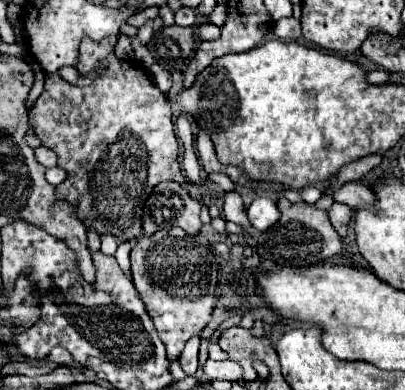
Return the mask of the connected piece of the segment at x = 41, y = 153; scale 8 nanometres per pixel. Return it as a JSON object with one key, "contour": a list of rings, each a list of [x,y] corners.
{"contour":[[[37,147],[35,149],[35,159],[45,167],[55,167],[57,165],[55,153],[51,153],[51,149],[47,149],[47,147]]]}

